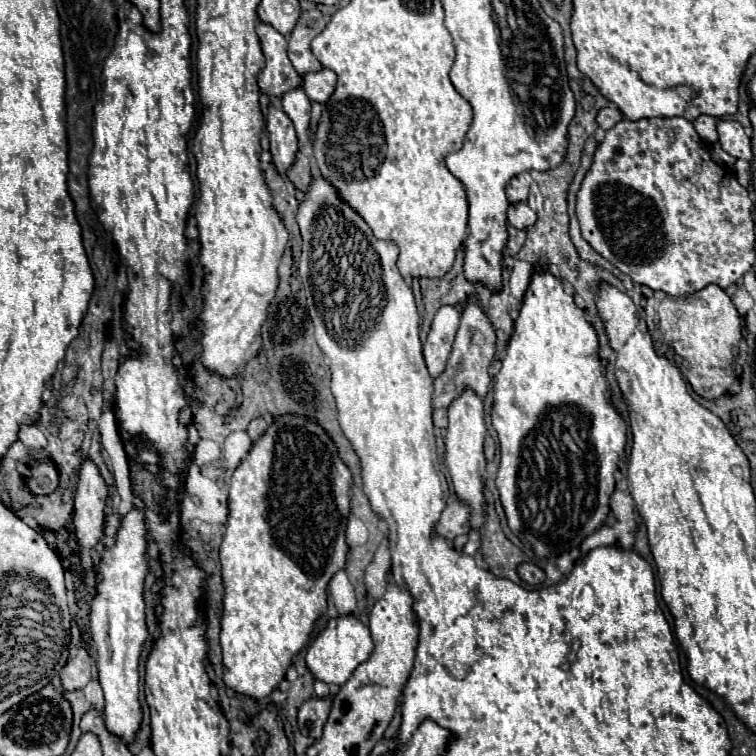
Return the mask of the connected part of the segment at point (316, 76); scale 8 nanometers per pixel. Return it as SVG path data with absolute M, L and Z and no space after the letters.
M324 68L320 72L306 74L302 86L304 86L308 98L312 98L312 102L326 104L328 98L332 96L334 88L336 88L336 74L332 70L328 70L328 68Z

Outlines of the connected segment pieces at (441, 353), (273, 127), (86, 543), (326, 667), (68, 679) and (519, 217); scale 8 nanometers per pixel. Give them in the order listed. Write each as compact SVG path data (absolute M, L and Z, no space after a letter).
M440 306L436 312L428 338L424 342L424 360L430 370L430 376L436 378L442 374L448 354L452 350L456 332L458 332L460 312L454 306Z
M272 102L268 106L266 116L266 128L270 134L270 152L274 158L274 166L286 174L290 164L294 162L294 156L298 152L298 138L292 120L286 116L284 110L276 108Z
M86 458L80 466L80 480L74 498L74 526L84 574L92 570L90 550L100 542L104 534L106 498L108 498L108 486L98 466L90 458Z
M338 616L338 618L328 620L324 632L310 644L308 654L306 654L306 668L312 672L314 680L342 686L352 676L352 672L370 658L372 650L374 646L372 646L368 626L364 626L354 616Z
M80 648L76 656L70 658L70 662L64 666L64 670L60 672L62 678L62 686L64 690L80 690L84 688L94 676L92 676L92 658L90 654Z
M518 202L518 204L510 204L508 206L508 222L518 228L524 230L528 226L532 226L536 222L536 212L530 210L530 206L526 202Z

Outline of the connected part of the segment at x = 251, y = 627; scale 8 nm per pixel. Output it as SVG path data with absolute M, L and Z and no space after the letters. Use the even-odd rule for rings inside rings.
M284 416L276 418L274 424L266 430L258 442L252 444L246 460L232 472L230 476L230 488L228 488L228 506L230 516L226 522L226 534L220 544L220 564L222 564L222 584L224 584L224 598L222 598L222 618L220 618L220 646L222 646L222 664L224 664L224 684L234 690L240 696L248 696L252 700L266 698L278 684L284 680L284 674L288 666L292 664L292 658L300 652L300 648L310 640L310 634L314 630L316 620L326 612L326 586L330 578L344 568L348 546L344 542L344 522L350 514L350 482L352 474L348 466L340 460L336 454L334 442L328 438L328 434L318 426L312 424L308 418L302 416Z

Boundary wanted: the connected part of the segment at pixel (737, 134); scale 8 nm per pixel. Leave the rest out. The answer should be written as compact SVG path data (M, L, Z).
M718 120L718 136L720 136L722 148L730 156L752 160L750 138L746 136L744 128L740 126L740 122L734 122L734 120Z

